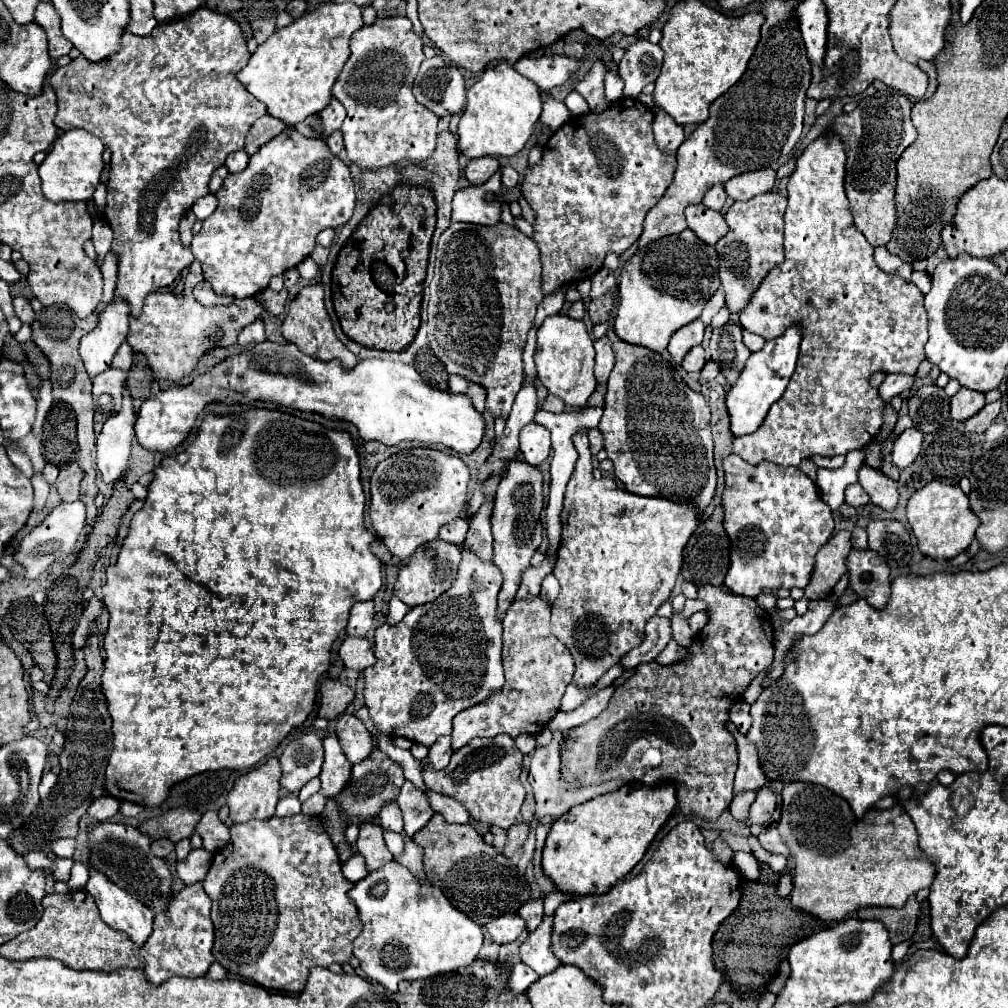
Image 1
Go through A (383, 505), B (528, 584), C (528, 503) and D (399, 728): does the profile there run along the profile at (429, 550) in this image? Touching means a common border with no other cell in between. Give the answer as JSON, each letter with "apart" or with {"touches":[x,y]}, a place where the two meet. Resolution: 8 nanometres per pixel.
{"A":{"touches":[418,548]},"B":"apart","C":"apart","D":{"touches":[449,587]}}

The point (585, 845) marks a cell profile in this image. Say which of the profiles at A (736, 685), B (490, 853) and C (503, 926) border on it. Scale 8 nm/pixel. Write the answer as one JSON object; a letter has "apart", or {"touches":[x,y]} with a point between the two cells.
{"A":{"touches":[657,787]},"B":"apart","C":"apart"}

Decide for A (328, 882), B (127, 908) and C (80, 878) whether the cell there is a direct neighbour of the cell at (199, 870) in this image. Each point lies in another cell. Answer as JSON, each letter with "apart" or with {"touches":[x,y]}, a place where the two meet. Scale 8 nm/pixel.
{"A":{"touches":[208,868]},"B":"apart","C":"apart"}

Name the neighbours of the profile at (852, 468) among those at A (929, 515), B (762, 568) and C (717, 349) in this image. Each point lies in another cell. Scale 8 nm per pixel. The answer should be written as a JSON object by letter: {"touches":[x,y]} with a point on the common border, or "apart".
{"A":"apart","B":{"touches":[821,497]},"C":"apart"}

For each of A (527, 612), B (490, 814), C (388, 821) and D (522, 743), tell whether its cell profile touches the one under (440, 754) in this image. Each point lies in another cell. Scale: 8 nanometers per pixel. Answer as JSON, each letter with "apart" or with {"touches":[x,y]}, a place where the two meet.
{"A":{"touches":[450,743]},"B":{"touches":[444,768]},"C":"apart","D":"apart"}

